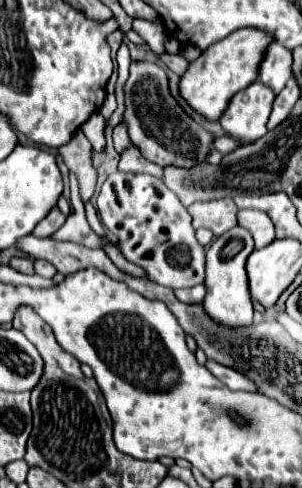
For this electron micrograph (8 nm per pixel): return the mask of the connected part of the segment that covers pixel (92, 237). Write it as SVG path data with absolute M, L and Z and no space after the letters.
M70 173L70 199L72 203L76 203L76 209L74 213L68 217L68 221L54 233L50 235L50 239L58 239L58 241L72 241L72 243L80 243L84 247L102 247L104 241L90 229L88 221L86 221L86 215L84 215L84 205L80 201L80 195L78 195L78 187L76 187L76 177L72 177Z

